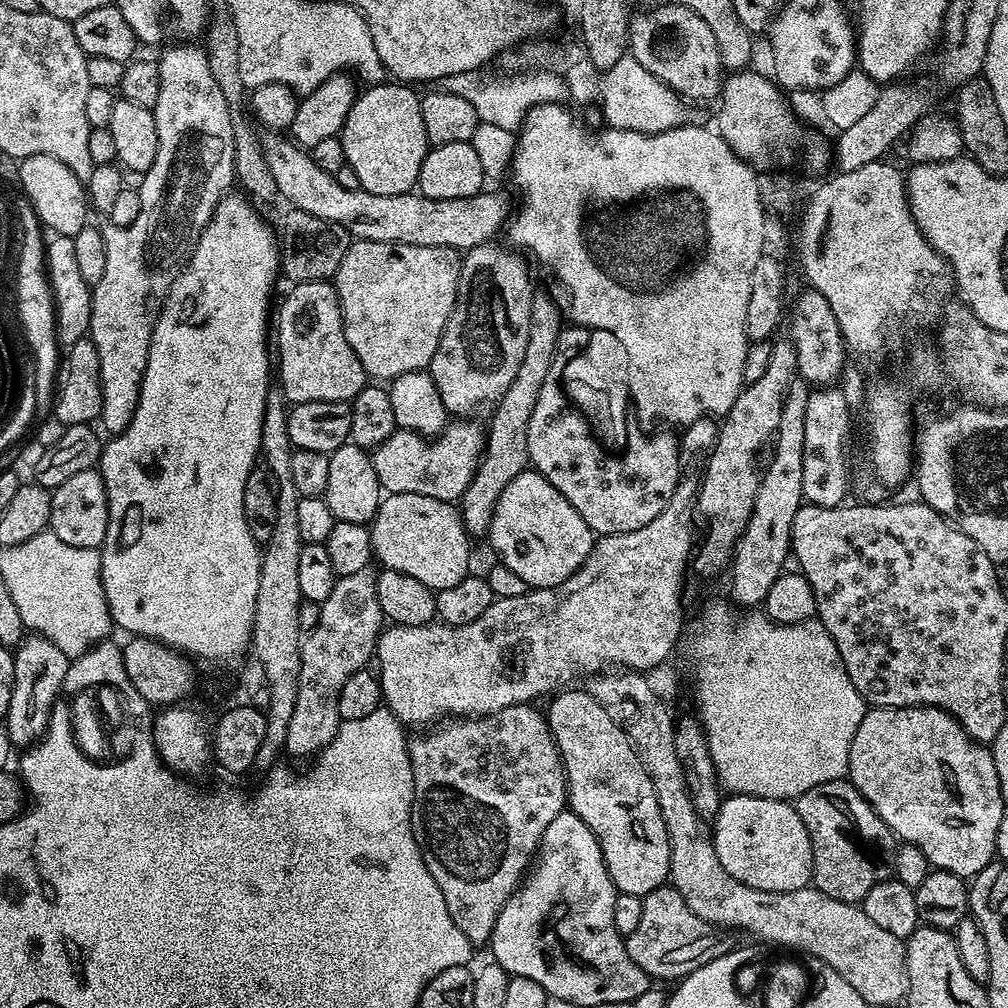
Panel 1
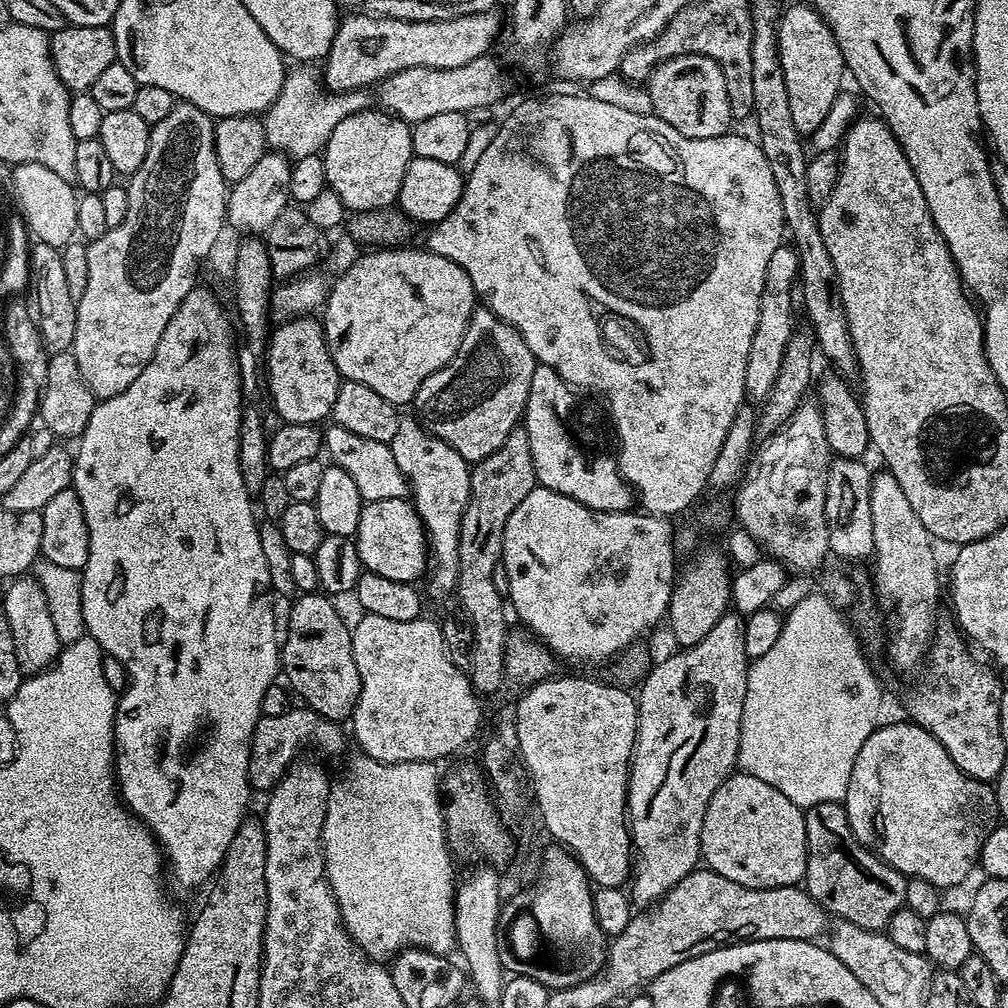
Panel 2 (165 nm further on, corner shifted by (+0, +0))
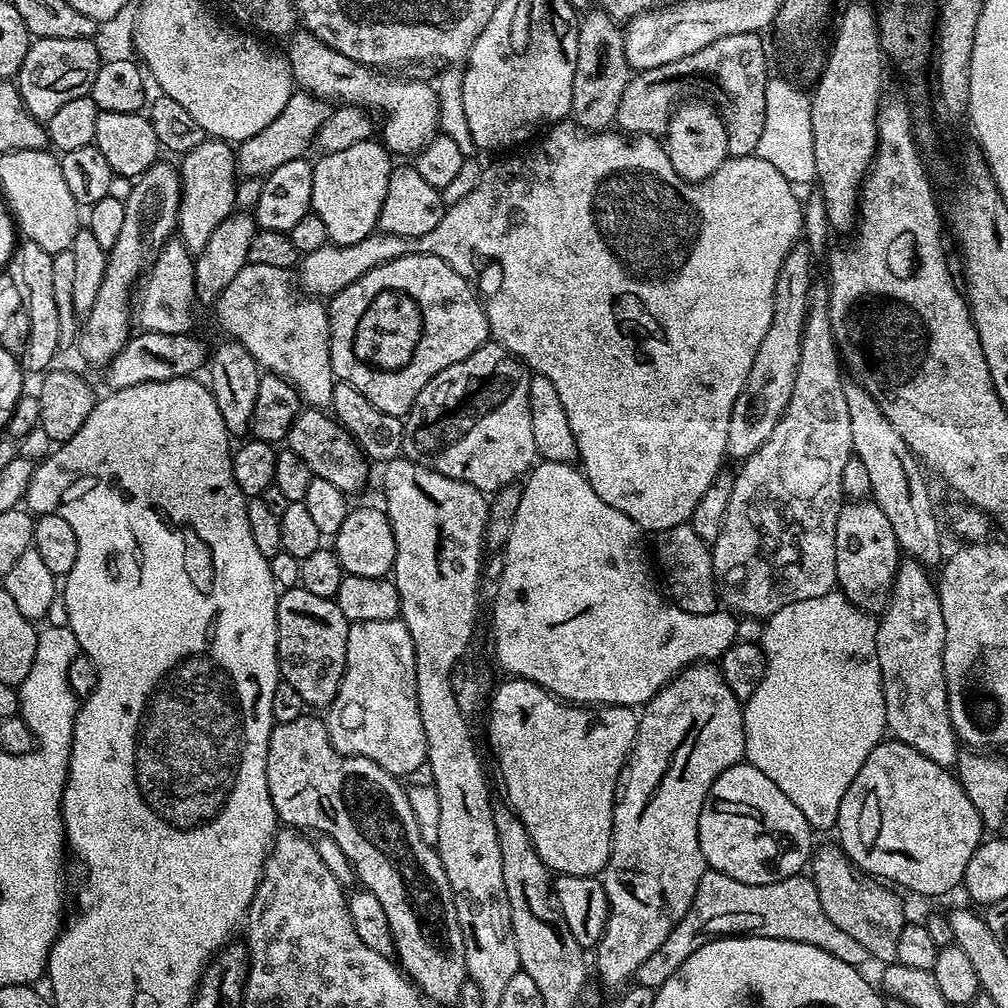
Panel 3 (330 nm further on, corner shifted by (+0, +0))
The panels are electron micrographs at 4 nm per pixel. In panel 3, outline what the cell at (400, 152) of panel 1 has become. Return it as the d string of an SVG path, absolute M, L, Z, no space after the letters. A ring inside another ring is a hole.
M379 139L363 140L346 146L344 150L330 152L315 161L314 194L312 195L312 212L322 218L326 226L326 234L333 244L353 244L362 238L373 235L380 223L382 202L386 198L386 190L390 186L390 174L394 167L393 153L384 147Z

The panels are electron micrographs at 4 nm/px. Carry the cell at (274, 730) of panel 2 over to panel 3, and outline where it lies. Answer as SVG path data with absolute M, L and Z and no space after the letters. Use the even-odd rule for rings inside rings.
M310 714L300 715L294 721L285 724L277 723L272 729L272 737L268 743L268 765L266 766L266 778L268 779L268 789L272 795L274 802L274 810L277 817L285 825L295 826L300 830L309 830L313 828L316 834L329 836L332 840L338 842L338 846L342 850L342 854L346 854L348 863L354 869L355 877L361 880L363 887L367 891L374 894L374 898L378 898L378 902L382 902L382 910L386 914L386 918L390 922L390 930L392 931L392 943L394 945L395 955L400 955L399 967L406 973L407 979L425 997L428 996L432 1000L437 1000L440 1004L456 1004L460 999L460 992L463 990L466 977L468 975L468 967L466 966L466 958L464 957L464 939L462 938L462 930L458 926L458 918L456 917L456 907L454 906L454 898L450 890L450 882L446 878L446 870L440 861L440 855L436 853L435 847L431 843L428 844L424 840L420 840L421 821L414 818L414 805L408 801L408 794L403 784L397 777L391 776L385 768L378 766L370 758L365 756L345 756L332 745L332 739L328 733L328 725L323 719L320 720L316 716Z

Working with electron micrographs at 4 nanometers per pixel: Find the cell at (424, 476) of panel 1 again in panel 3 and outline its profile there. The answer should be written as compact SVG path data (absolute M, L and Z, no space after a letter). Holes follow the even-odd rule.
M301 410L286 433L287 451L298 454L306 466L310 466L313 476L326 478L326 482L338 486L345 494L353 494L368 480L369 461L359 444L348 435L331 415L323 416L320 412L308 412Z

